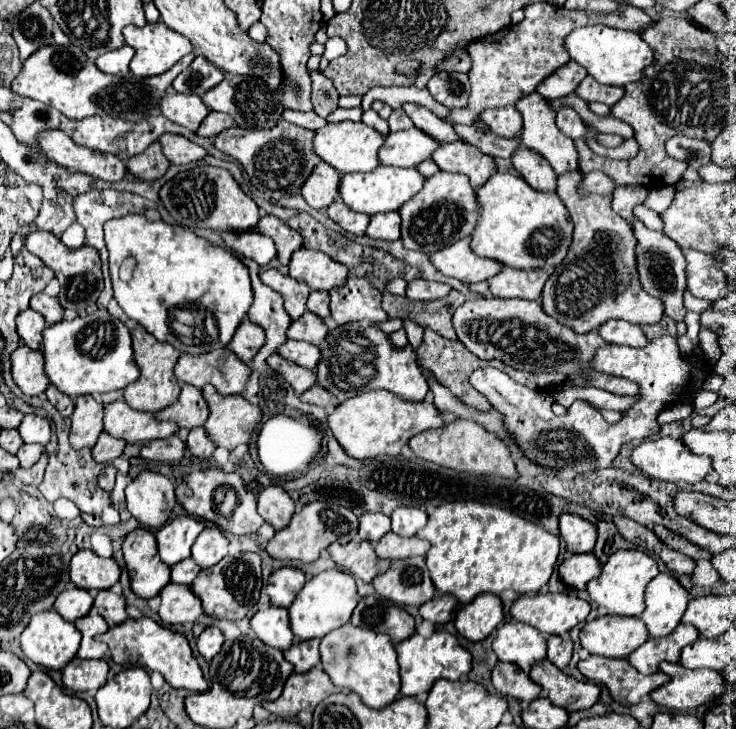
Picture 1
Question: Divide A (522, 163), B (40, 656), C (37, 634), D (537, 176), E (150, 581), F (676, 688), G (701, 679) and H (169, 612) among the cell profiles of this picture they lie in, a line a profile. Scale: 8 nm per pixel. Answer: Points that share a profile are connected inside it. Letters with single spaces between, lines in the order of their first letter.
A D
B C
E
F G
H

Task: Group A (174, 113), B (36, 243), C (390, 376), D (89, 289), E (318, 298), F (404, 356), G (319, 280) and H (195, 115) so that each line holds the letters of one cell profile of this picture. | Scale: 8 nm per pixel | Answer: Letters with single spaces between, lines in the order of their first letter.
A H
B D
C F
E
G

